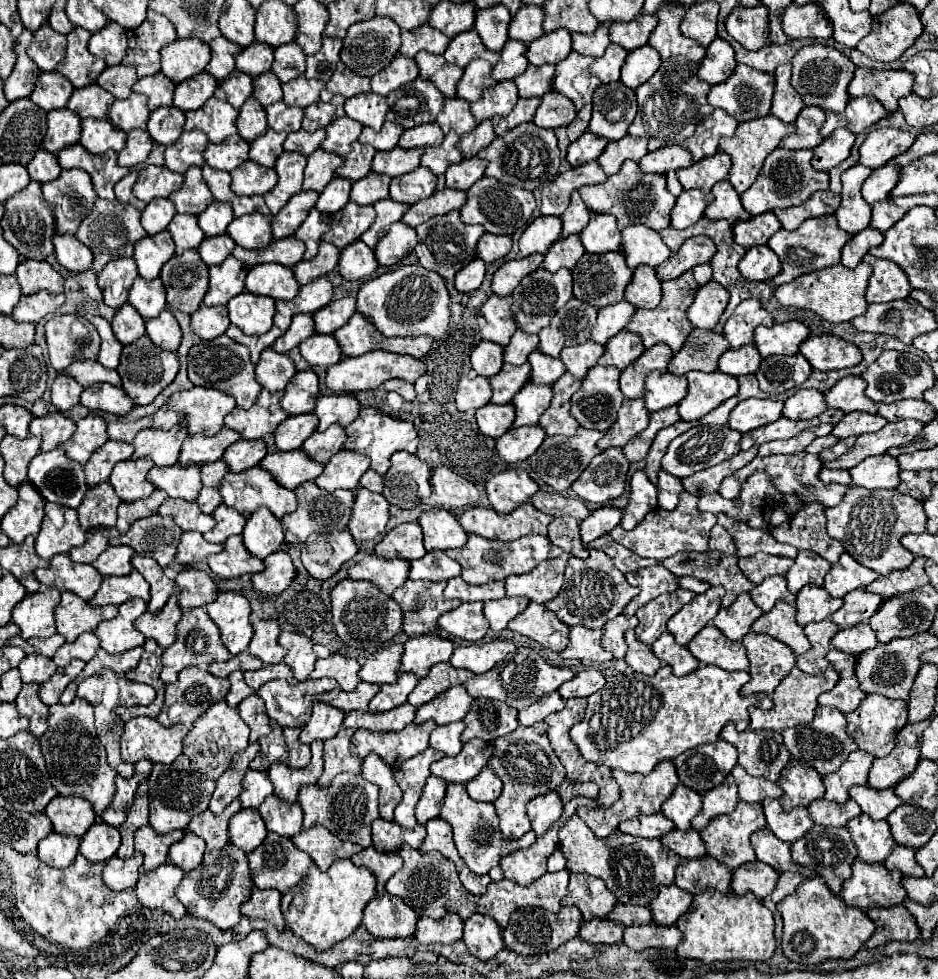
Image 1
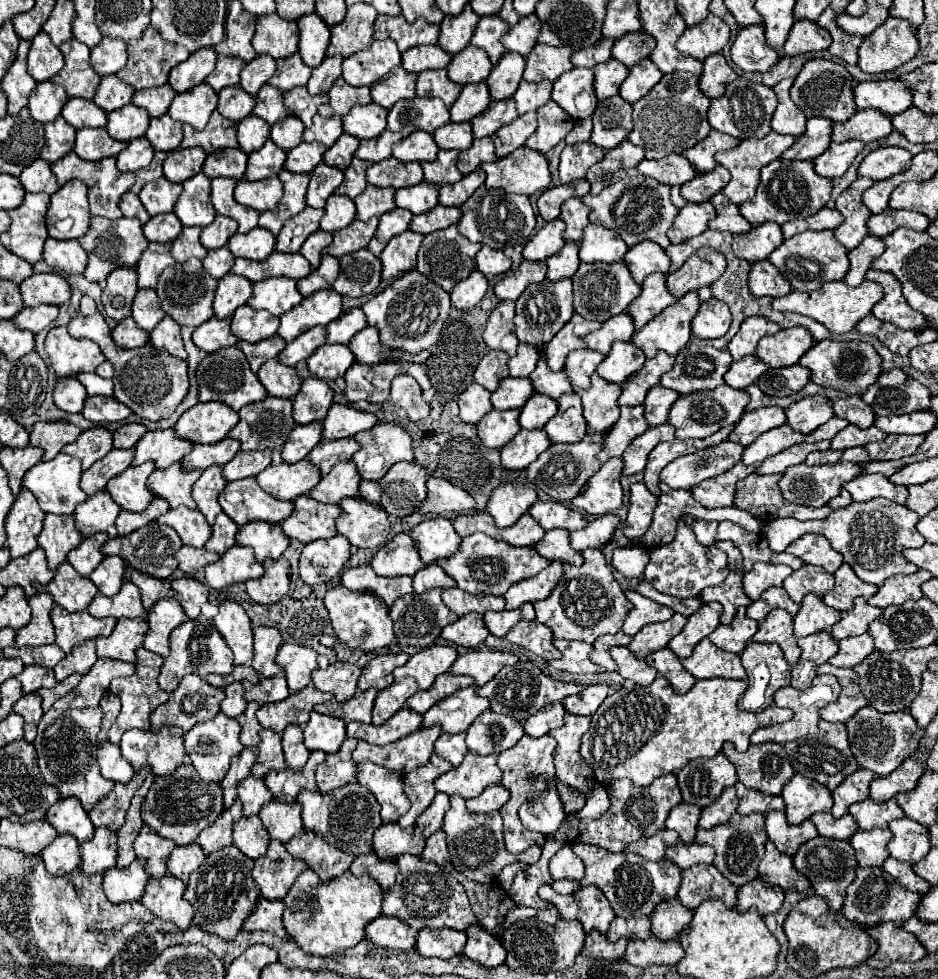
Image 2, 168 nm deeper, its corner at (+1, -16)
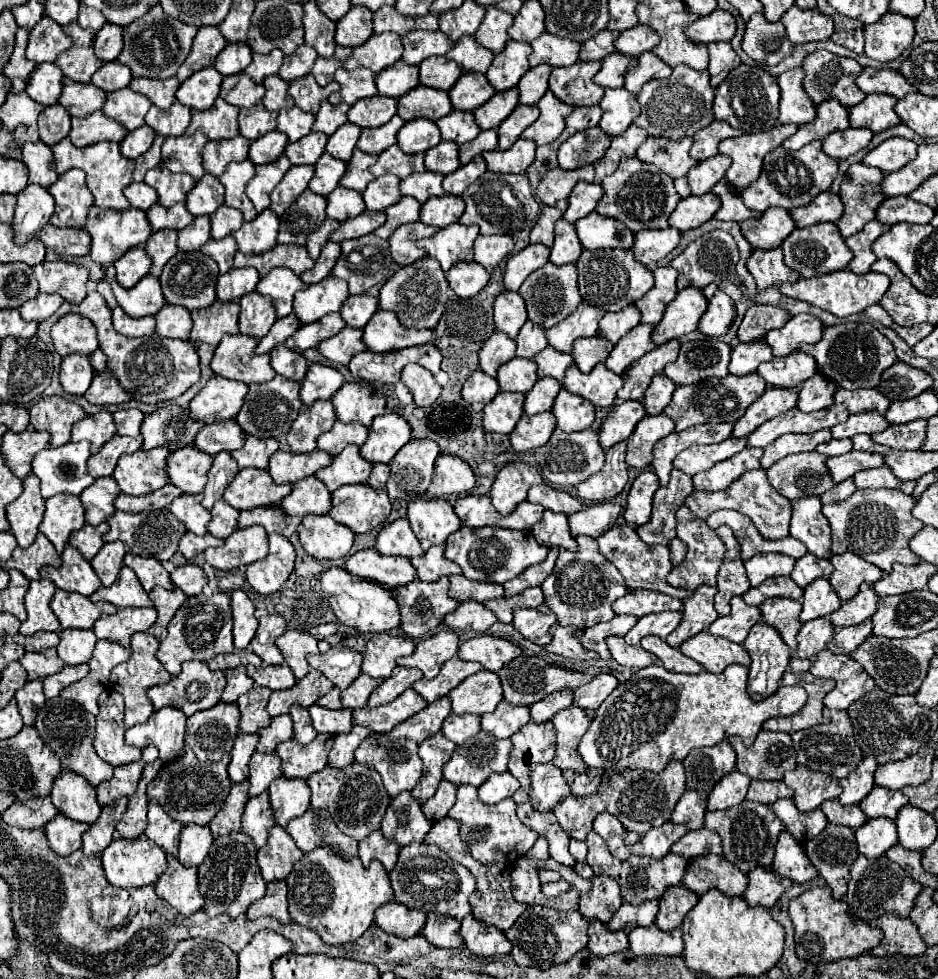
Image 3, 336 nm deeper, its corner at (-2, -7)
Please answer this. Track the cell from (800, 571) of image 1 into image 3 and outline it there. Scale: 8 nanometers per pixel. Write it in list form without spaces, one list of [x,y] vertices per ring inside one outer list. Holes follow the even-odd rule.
[[[806,553],[804,557],[800,557],[796,561],[790,577],[796,581],[798,587],[804,589],[806,585],[810,585],[818,577],[828,579],[830,573],[832,573],[832,563],[828,559],[820,559],[816,555],[812,555],[812,553]]]

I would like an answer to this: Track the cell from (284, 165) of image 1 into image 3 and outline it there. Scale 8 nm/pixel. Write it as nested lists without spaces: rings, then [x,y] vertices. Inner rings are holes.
[[[294,165],[294,167],[290,167],[290,171],[284,175],[284,179],[272,191],[270,209],[276,215],[282,215],[286,211],[286,207],[290,207],[296,201],[296,197],[308,187],[312,177],[314,177],[314,165]]]

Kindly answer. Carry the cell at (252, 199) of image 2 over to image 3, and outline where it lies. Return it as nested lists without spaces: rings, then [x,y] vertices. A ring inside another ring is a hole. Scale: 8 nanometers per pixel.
[[[282,155],[276,163],[270,165],[256,165],[256,175],[250,179],[246,187],[246,195],[254,203],[256,211],[262,213],[270,207],[270,193],[280,183],[280,179],[286,175],[286,171],[292,167],[286,155]]]

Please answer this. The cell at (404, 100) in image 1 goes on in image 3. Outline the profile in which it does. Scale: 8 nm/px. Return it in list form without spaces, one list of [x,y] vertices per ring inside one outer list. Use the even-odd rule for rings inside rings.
[[[418,85],[406,95],[398,99],[398,115],[404,121],[412,121],[418,117],[426,117],[432,121],[438,121],[440,117],[448,115],[452,111],[448,93],[432,87]]]

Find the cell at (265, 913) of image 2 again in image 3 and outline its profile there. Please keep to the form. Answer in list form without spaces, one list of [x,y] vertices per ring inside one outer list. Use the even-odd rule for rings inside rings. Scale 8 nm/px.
[[[282,879],[270,881],[266,897],[252,903],[246,915],[248,919],[258,919],[262,915],[268,915],[268,917],[276,917],[280,923],[288,923],[290,915],[288,915],[288,901],[286,901],[286,881]]]

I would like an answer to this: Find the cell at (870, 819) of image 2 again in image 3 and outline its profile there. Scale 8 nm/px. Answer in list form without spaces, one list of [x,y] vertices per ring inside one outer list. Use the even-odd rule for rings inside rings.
[[[874,787],[862,801],[860,801],[860,809],[870,817],[888,817],[888,819],[896,819],[896,813],[900,811],[900,807],[904,807],[908,803],[906,795],[902,795],[902,791],[892,791],[886,787]]]

